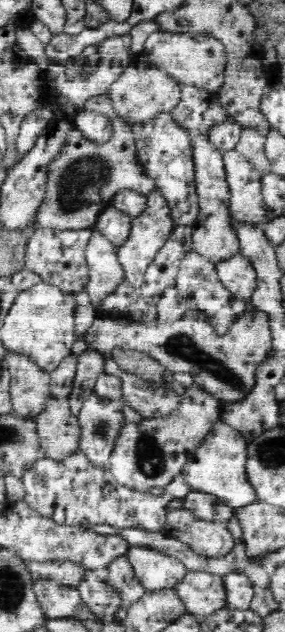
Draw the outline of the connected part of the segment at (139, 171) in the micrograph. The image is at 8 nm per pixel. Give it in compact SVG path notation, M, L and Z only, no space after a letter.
M94 101L94 109L106 109L106 118L112 117L110 128L112 129L112 139L108 143L98 144L92 143L84 137L81 133L74 129L70 135L70 143L66 147L66 151L58 157L58 161L50 167L50 179L48 181L48 193L45 193L44 205L40 207L38 212L38 221L44 227L56 227L59 230L80 230L84 228L94 228L94 219L97 215L112 202L113 195L119 189L134 189L134 191L143 193L145 196L157 191L155 181L144 171L141 162L136 155L136 143L134 143L133 128L126 125L123 121L118 119L114 110L110 109L110 102L106 101L106 105L102 105L102 101Z

